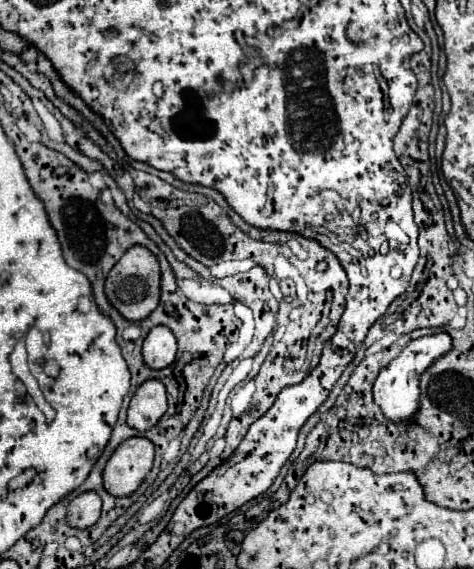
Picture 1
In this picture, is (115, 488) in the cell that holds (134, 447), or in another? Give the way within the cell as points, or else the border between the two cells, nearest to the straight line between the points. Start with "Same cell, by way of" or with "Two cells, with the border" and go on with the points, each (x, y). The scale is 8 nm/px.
Same cell, by way of (134, 474)

